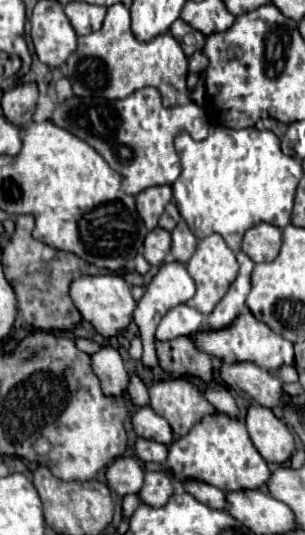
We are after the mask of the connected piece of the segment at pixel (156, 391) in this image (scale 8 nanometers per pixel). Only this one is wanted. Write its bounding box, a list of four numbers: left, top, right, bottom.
[148,378,216,436]

